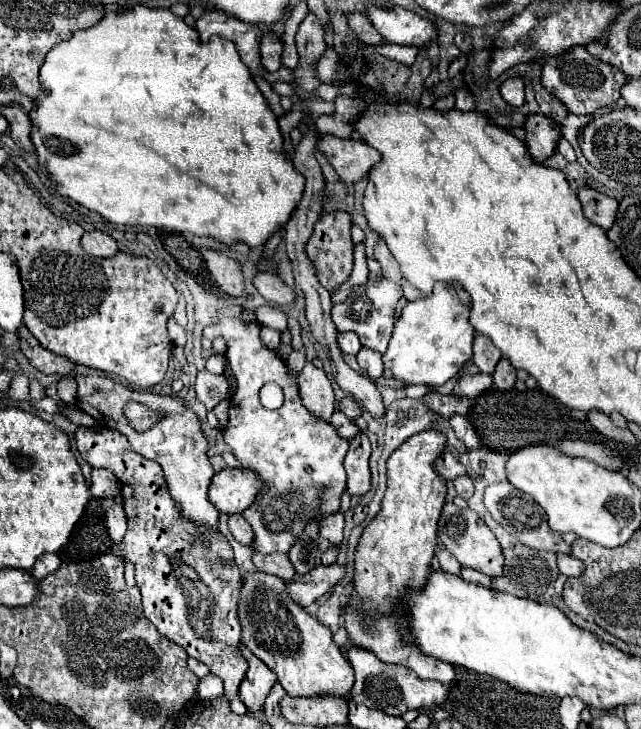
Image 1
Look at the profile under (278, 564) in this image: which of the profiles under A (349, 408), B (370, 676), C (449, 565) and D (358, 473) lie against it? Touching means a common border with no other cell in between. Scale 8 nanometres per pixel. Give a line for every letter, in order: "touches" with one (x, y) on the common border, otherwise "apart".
A: apart
B: apart
C: apart
D: apart

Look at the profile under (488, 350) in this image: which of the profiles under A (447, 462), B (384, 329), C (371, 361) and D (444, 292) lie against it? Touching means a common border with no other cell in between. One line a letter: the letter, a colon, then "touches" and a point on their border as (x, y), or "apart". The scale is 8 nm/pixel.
A: apart
B: apart
C: apart
D: touches (472, 346)

